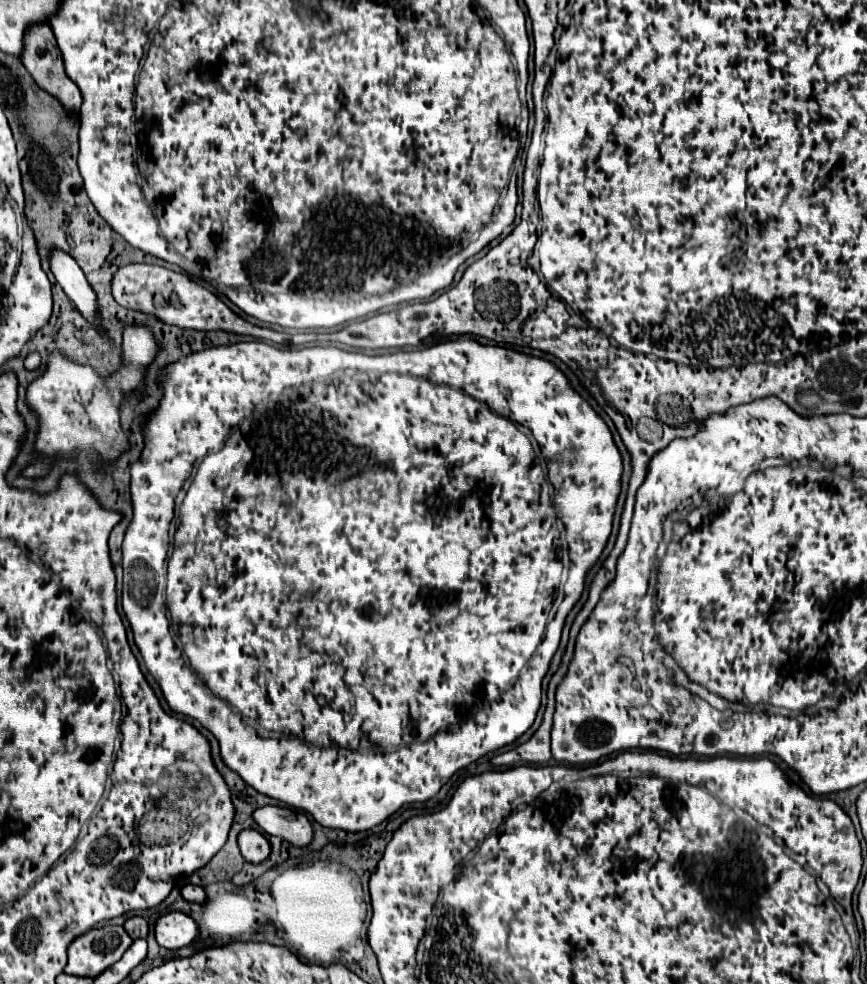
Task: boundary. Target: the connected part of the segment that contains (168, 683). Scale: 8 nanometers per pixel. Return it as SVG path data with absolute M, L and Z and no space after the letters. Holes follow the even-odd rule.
M461 336L461 338L455 338L455 340L447 340L447 342L441 342L441 344L435 344L435 346L431 346L431 348L419 348L419 349L415 349L415 350L412 350L412 351L408 351L408 352L407 352L407 351L400 351L400 352L395 352L395 353L393 353L393 354L385 354L385 353L384 353L384 351L383 351L383 350L385 350L385 349L386 349L386 350L387 350L387 351L392 351L392 350L398 350L398 349L407 349L407 348L413 348L413 347L419 347L419 346L405 346L405 348L375 348L375 350L371 350L371 348L353 348L353 346L347 346L347 344L343 344L343 342L339 342L339 346L338 346L338 347L337 347L337 346L336 346L336 345L335 345L335 346L333 346L333 345L330 345L330 344L329 344L329 342L328 342L328 340L313 340L313 342L305 342L305 344L293 344L293 342L289 342L289 344L285 344L285 342L283 342L283 343L284 343L284 350L281 350L281 348L280 348L280 347L275 347L275 346L274 346L274 344L265 344L265 341L266 341L266 340L265 340L265 338L255 338L255 339L256 339L256 340L252 340L252 341L250 341L250 342L237 342L237 344L227 344L227 346L211 346L211 348L205 348L205 350L199 350L199 352L193 352L193 354L189 354L189 356L183 356L183 358L181 358L181 360L177 360L177 362L171 362L171 364L167 364L167 366L165 366L165 368L163 368L163 376L159 376L159 382L161 382L161 394L163 394L163 396L161 396L161 402L159 402L159 406L157 406L157 408L155 408L155 410L153 410L153 412L151 412L151 414L149 414L149 416L147 416L147 422L145 422L145 424L143 424L143 440L145 440L145 448L143 448L143 452L141 452L141 458L139 458L139 460L137 460L137 462L133 462L133 464L131 464L131 484L129 484L129 492L131 492L131 504L133 504L133 520L131 520L131 524L129 524L129 526L127 526L127 532L125 532L125 540L123 540L123 548L121 548L121 550L123 550L123 576L125 576L125 582L123 582L123 610L125 610L125 616L127 616L127 618L129 618L129 624L131 624L131 628L133 628L133 636L135 636L135 644L137 644L137 648L139 648L139 652L141 652L141 656L143 656L143 660L145 660L145 666L147 666L147 670L149 670L149 672L151 672L151 674L153 674L153 678L155 678L155 680L157 680L157 684L159 684L159 686L161 686L161 690L163 690L163 694L165 694L165 700L167 700L167 704L169 704L169 708L171 708L171 710L173 710L173 712L181 712L181 714L185 714L185 716L191 716L191 718L195 718L195 720L199 720L199 722L201 722L201 724L203 724L203 726L205 726L205 728L207 728L207 730L209 730L209 732L211 732L211 734L213 734L213 736L215 736L215 738L217 738L217 740L219 740L219 746L221 746L221 756L223 756L223 760L225 760L225 764L227 764L227 766L229 766L229 768L231 768L231 770L235 770L235 772L239 772L239 776L241 776L241 778L243 778L243 780L245 780L245 782L247 782L247 784L251 784L251 788L255 788L255 790L257 790L257 792L261 792L261 794L267 794L267 796L271 796L271 798L275 798L275 800L281 800L281 802L283 802L283 804L287 804L287 806L293 806L293 808L299 808L299 810L305 810L305 812L309 812L309 814L311 814L311 816L313 816L313 818L315 818L315 820L317 820L317 822L319 822L319 824L321 824L321 826L327 826L327 828L339 828L339 830L347 830L347 832L367 832L367 830L371 830L371 828L373 828L373 826L377 826L377 824L381 824L381 822L383 822L383 820L385 820L385 818L389 818L389 816L391 816L391 814L395 814L395 812L397 812L397 810L399 810L399 808L401 808L401 806L403 806L403 804L411 804L411 802L427 802L427 800L431 800L431 798L435 798L435 796L437 796L437 792L439 792L439 790L441 790L441 786L443 786L443 784L445 784L445 782L447 782L447 780L449 780L449 778L451 778L451 776L453 776L453 774L455 774L455 772L457 772L457 770L459 770L459 768L465 768L465 766L467 766L467 764L471 764L471 762L475 762L475 760L479 760L479 758L481 758L481 756L485 756L485 754L487 754L487 752L493 752L493 750L499 750L499 748L503 748L503 746L507 746L507 744L511 744L511 742L515 742L515 740L517 740L517 738L519 738L519 736L521 736L521 734L523 734L523 732L527 732L527 730L529 730L529 728L531 728L531 724L533 724L533 722L535 722L535 716L537 716L537 710L539 710L539 706L541 706L541 682L543 682L543 676L545 676L545 674L547 674L547 670L549 670L549 664L551 664L551 658L553 658L553 654L555 654L555 650L557 650L557 646L559 646L559 640L561 640L561 630L563 630L563 624L565 624L565 618L567 618L567 614L569 614L569 612L571 612L571 608L573 608L573 606L575 606L575 604L577 604L577 602L579 602L579 598L581 598L581 594L583 594L583 588L585 588L585 578L587 578L587 572L589 572L589 570L591 570L591 568L593 568L593 564L595 564L595 562L597 562L597 560L599 560L599 556L601 556L601 552L603 552L603 548L605 548L605 544L607 544L607 540L609 540L609 536L611 536L611 524L613 524L613 514L615 514L615 506L617 506L617 498L619 498L619 492L621 492L621 474L623 474L623 460L621 460L621 454L619 454L619 450L617 450L617 446L615 446L615 442L613 442L613 436L611 436L611 430L609 430L609 426L607 426L607 424L605 424L605 420L603 420L603 418L601 418L601 416L599 416L599 414L597 414L597 412L595 412L595 410L593 410L593 408L591 408L591 406L589 406L589 402L587 402L587 400L583 400L583 398L581 398L581 396L579 396L579 394L577 394L577 392L575 392L575 390L573 390L573 388L571 388L571 384L569 384L569 380L567 380L567 376L565 376L565 374L563 374L563 372L561 372L561 370L559 370L559 368L557 368L557 366L555 366L555 364L553 364L553 362L551 362L551 360L545 360L545 358L539 358L539 356L533 356L533 354L525 354L525 352L517 352L517 350L511 350L511 348L503 348L503 346L495 346L495 344L483 344L483 342L477 342L477 340L475 340L475 338L465 338L465 336ZM347 368L353 368L353 370L363 370L363 372L337 372L337 370L347 370ZM429 380L435 380L435 384L445 384L445 390L443 390L443 388L441 388L441 390L439 390L439 392L441 392L441 394L437 394L437 388L435 388L435 396L445 396L445 412L443 412L443 410L439 410L439 414L437 414L437 412L435 412L435 420L433 420L433 382L429 382ZM307 382L311 382L311 386L309 386L309 390L307 390L307 394L299 394L299 390L297 390L297 388L295 388L295 386L293 386L293 388L291 388L291 384L307 384ZM511 420L515 420L515 422L517 422L517 424L521 424L521 426L527 426L527 428L529 428L529 430L531 430L531 432L533 432L533 436L535 436L535 440L537 440L537 444L539 444L539 448L541 448L541 456L543 456L543 458L555 458L555 460L553 460L553 462L557 462L557 476L559 476L559 480L553 480L553 478L555 478L555 476L553 476L553 474L547 474L547 478L549 478L549 480L547 480L547 478L545 478L545 474L543 474L543 468L541 468L541 464L539 464L539 462L537 462L537 456L535 456L535 452L533 452L533 446L531 446L531 442L529 442L529 438L527 438L527 436L525 436L525 434L523 434L523 432L521 432L521 430L519 430L519 428L517 428L517 424L515 424L515 422L511 422ZM195 462L199 462L199 464L197 464L197 474L195 474L195 480L193 480L193 482L191 482L191 486L189 486L189 490L187 490L187 496L185 496L185 502L183 502L183 506L181 506L181 514L179 514L179 520L177 520L177 530L175 530L175 536L173 536L173 541L171 541L171 538L170 538L170 536L169 536L169 528L170 528L170 525L171 525L171 522L172 522L172 521L173 521L173 519L174 519L174 518L175 518L175 514L173 514L173 508L175 508L175 496L177 496L177 494L179 494L179 490L181 490L181 488L183 488L183 484L185 484L185 478L189 478L189 474L191 474L191 470L193 470L193 464L195 464ZM557 516L559 516L559 518L561 518L561 522L563 522L563 524L565 524L565 534L567 534L567 530L577 530L577 532L583 532L583 530L585 530L585 534L577 534L577 532L571 532L571 534L567 534L567 550L569 550L569 558L571 558L571 564L569 564L569 578L567 578L567 584L565 584L565 586L563 586L563 590L565 590L565 596L563 596L563 602L561 602L561 604L559 604L559 608L557 608L557 612L555 612L555 618L553 618L553 622L549 622L549 624L547 624L547 616L549 616L549 612L551 612L551 606L553 606L553 602L555 602L555 598L557 598L557 594L559 594L559 584L561 584L561 568L563 568L563 564L561 564L561 560L559 560L559 556L557 556L557 540L559 540L559 526L557 526ZM325 750L335 750L335 754L337 754L337 760L335 760L335 762L331 762L331 764L321 764L321 766L317 766L317 764L311 764L311 762L309 762L309 758L313 758L313 756L317 756L317 754L323 754L323 752L325 752Z

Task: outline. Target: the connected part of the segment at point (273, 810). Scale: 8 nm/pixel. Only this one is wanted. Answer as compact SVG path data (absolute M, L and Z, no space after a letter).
M263 806L255 812L255 822L267 834L279 836L293 846L309 846L313 840L313 826L303 812L281 808L281 806Z

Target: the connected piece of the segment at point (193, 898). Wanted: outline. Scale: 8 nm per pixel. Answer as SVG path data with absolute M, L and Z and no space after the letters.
M193 884L183 886L183 888L181 888L181 896L183 896L185 900L189 900L189 902L199 902L199 904L203 904L205 898L207 898L205 888L203 888L203 886L193 886Z

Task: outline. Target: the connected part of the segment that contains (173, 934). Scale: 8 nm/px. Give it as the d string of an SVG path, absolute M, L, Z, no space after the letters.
M167 912L157 920L155 936L159 946L167 950L179 950L197 940L199 924L183 912Z

